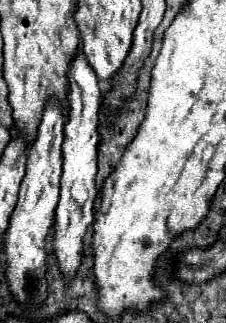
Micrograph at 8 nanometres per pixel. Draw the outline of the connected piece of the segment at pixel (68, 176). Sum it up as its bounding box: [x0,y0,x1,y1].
[54,50,102,278]

